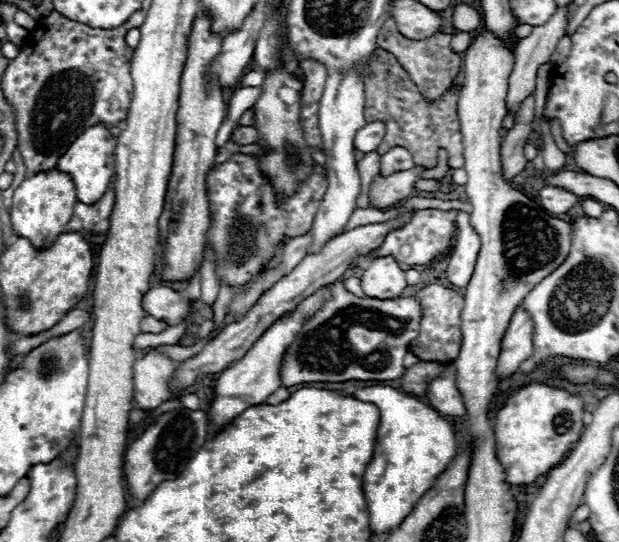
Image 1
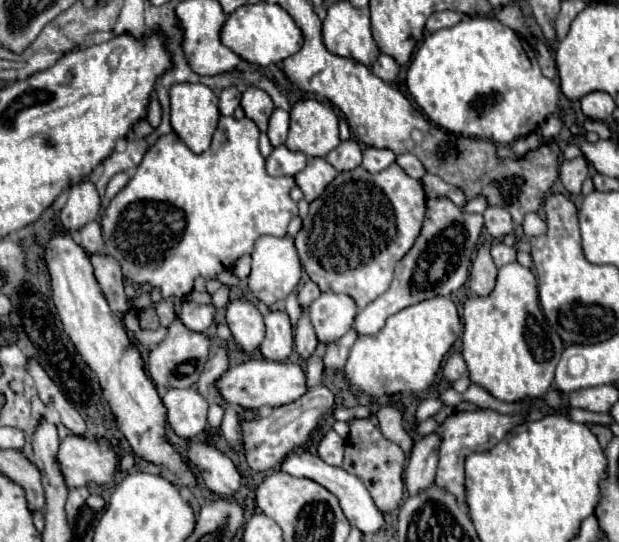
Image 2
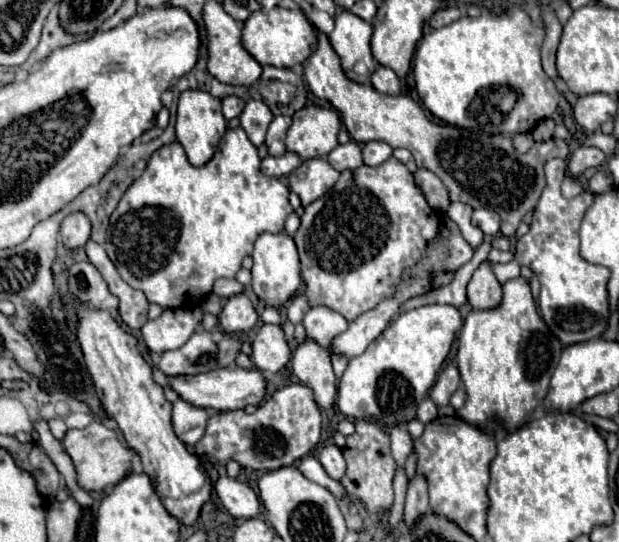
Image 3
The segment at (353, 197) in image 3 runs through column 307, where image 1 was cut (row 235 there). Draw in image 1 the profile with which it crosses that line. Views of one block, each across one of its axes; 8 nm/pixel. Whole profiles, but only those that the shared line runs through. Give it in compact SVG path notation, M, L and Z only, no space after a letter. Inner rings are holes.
M236 154L220 164L216 170L210 170L206 178L206 188L212 222L206 240L212 244L218 256L218 278L226 280L232 286L240 286L258 276L260 268L274 254L274 246L278 240L286 236L300 236L312 228L312 220L318 212L326 186L328 182L324 176L312 174L310 180L300 186L300 192L296 192L296 196L290 196L280 206L274 200L274 190L270 182L262 178L258 162L252 156Z

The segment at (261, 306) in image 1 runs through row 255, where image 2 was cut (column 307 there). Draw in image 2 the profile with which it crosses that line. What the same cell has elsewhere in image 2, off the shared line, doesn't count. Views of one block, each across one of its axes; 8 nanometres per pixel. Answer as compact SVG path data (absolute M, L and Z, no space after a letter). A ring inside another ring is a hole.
M304 308L304 314L302 314L302 318L300 318L298 326L296 326L296 332L294 332L294 346L296 346L298 356L300 356L304 362L314 354L314 350L316 350L316 346L318 346L318 340L316 340L316 334L314 334L312 324L310 324L310 320L308 320L306 308Z

